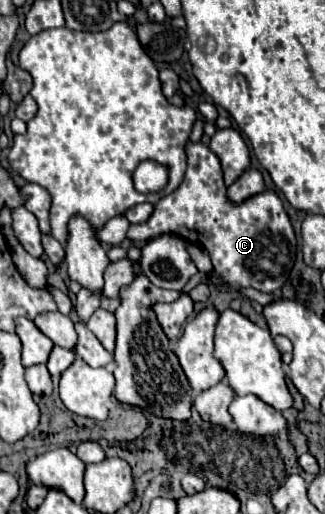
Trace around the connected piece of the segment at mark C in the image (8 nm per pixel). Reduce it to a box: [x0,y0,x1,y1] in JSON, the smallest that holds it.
[127,143,295,293]

